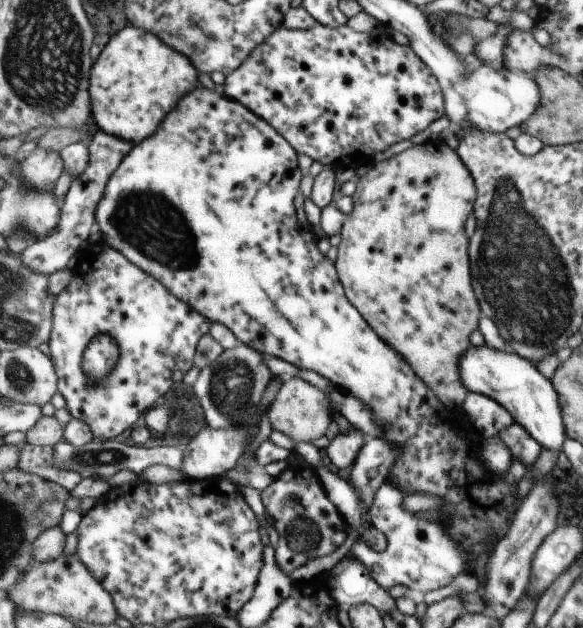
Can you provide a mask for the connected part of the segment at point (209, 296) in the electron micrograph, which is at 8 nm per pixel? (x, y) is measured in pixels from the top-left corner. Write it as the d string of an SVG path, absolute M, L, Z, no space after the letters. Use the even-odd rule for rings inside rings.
M197 82L197 86L191 92L184 94L179 99L177 108L174 108L171 114L161 122L161 128L146 138L145 141L134 145L109 177L94 214L96 228L101 233L101 242L107 243L111 248L126 255L132 263L135 263L135 266L147 271L147 274L153 275L159 282L163 283L163 286L169 289L169 292L172 292L172 295L189 304L192 309L198 310L210 320L211 324L220 322L227 326L239 341L258 350L263 355L286 360L300 369L312 370L332 382L336 388L360 398L363 404L371 409L375 424L382 429L382 439L399 448L400 455L388 472L387 480L399 487L399 490L402 490L405 495L421 496L426 494L444 501L442 512L439 514L441 522L446 526L448 536L456 542L457 548L464 553L466 562L476 562L494 543L497 546L498 542L508 533L514 514L520 507L520 500L515 499L516 488L504 479L507 472L501 475L495 473L494 479L490 483L487 482L484 488L481 485L477 487L478 482L465 471L465 458L467 458L469 441L467 438L459 436L457 430L451 430L451 422L435 416L435 414L447 410L445 405L424 384L423 379L415 374L403 355L389 346L382 338L379 338L379 335L372 330L359 310L347 298L343 285L339 282L335 263L329 260L326 254L319 251L317 236L313 234L311 228L299 225L293 200L300 190L299 184L304 172L299 169L297 154L298 152L287 142L287 139L283 138L283 135L279 134L266 120L251 112L240 102L233 99L229 100L224 95L219 95ZM480 496L483 500L481 504L478 501L470 500Z

